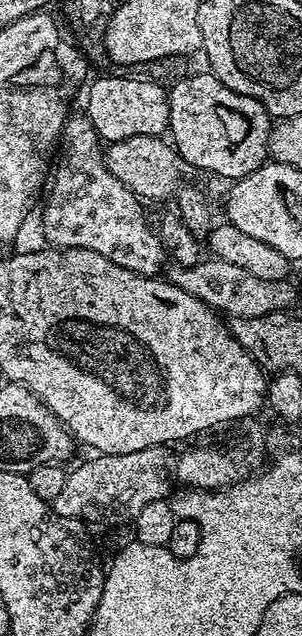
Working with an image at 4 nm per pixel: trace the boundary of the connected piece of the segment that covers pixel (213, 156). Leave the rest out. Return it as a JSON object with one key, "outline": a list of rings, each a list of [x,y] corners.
{"outline":[[[190,73],[182,81],[173,83],[168,91],[168,108],[170,109],[170,117],[168,118],[170,142],[172,146],[176,148],[178,154],[184,158],[185,164],[187,164],[189,168],[197,167],[200,171],[209,171],[212,175],[221,175],[222,178],[228,179],[227,181],[235,181],[242,177],[246,177],[250,173],[254,173],[254,169],[261,167],[269,158],[270,152],[268,149],[268,138],[272,135],[272,128],[274,126],[273,116],[269,115],[266,108],[258,101],[254,101],[254,97],[243,95],[242,93],[234,93],[234,89],[222,85],[222,81],[218,81],[216,76],[211,73],[205,73],[205,75]]]}

